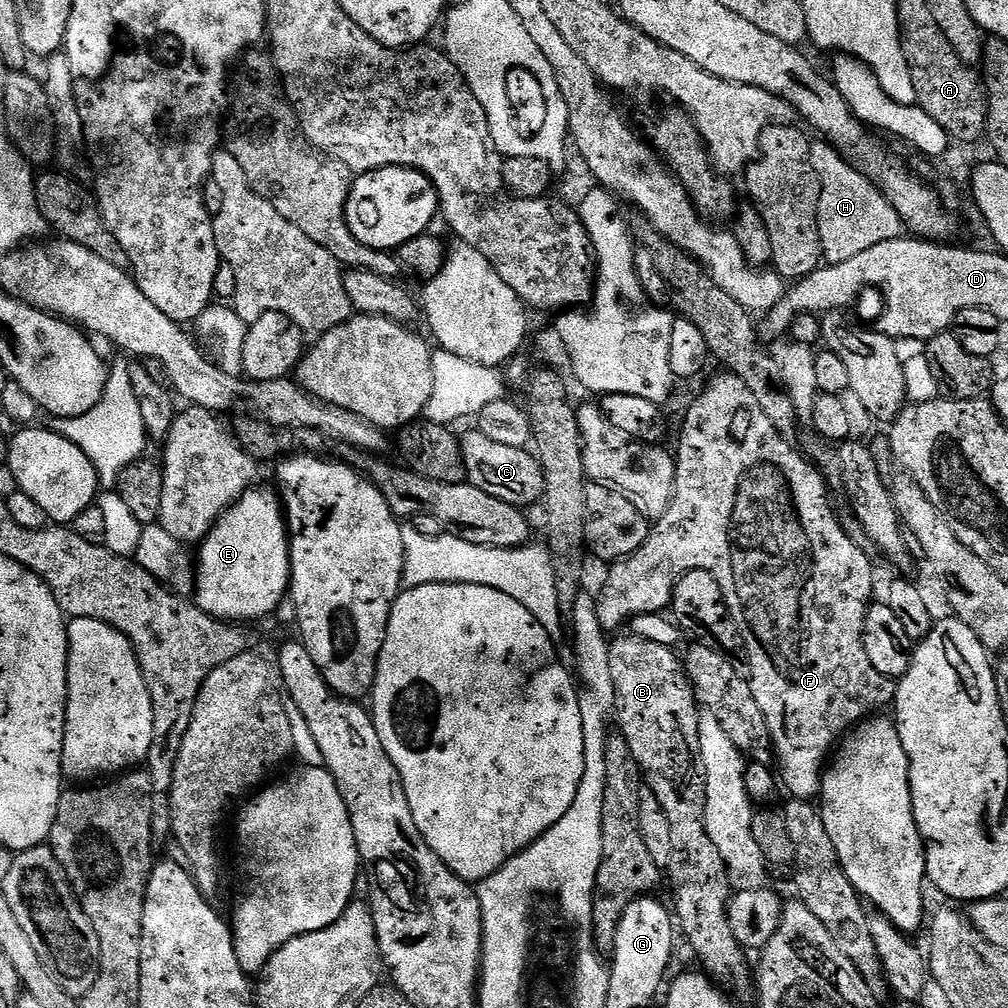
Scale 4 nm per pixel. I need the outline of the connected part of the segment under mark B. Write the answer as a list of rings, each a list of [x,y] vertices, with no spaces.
[[[626,634],[621,640],[613,639],[610,644],[610,678],[614,678],[614,690],[616,691],[616,707],[618,709],[618,720],[620,716],[619,735],[626,738],[626,742],[630,746],[630,750],[634,754],[634,758],[638,762],[642,773],[643,783],[646,785],[647,791],[654,794],[654,798],[658,798],[658,802],[662,806],[662,810],[666,810],[666,819],[670,821],[670,862],[666,869],[666,876],[672,879],[672,888],[676,891],[676,908],[674,904],[674,916],[678,921],[678,928],[684,931],[684,936],[688,939],[688,944],[692,947],[694,955],[700,959],[699,967],[713,981],[719,982],[721,985],[727,986],[733,993],[744,992],[753,987],[754,972],[748,968],[749,953],[738,942],[738,938],[734,938],[734,930],[730,928],[730,918],[728,917],[728,902],[734,895],[732,883],[728,881],[728,871],[726,870],[726,862],[722,862],[722,854],[718,854],[718,846],[714,846],[714,842],[710,842],[710,834],[706,834],[706,822],[704,821],[704,799],[706,798],[706,786],[704,785],[704,767],[700,761],[700,743],[698,742],[698,726],[700,725],[701,709],[696,703],[696,690],[691,682],[688,681],[688,675],[684,672],[684,666],[679,655],[671,647],[666,645],[658,645],[656,642],[647,641],[646,638],[638,637],[633,634]]]

